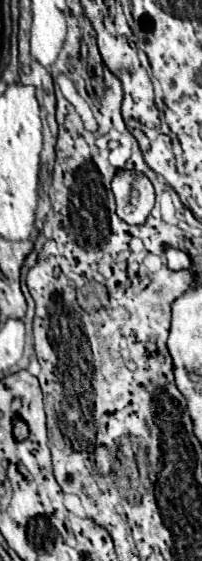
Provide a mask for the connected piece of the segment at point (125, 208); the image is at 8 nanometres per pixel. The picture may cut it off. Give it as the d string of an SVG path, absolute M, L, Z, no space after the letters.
M119 169L113 177L111 189L117 199L117 215L125 223L145 223L155 201L151 181L143 173Z

